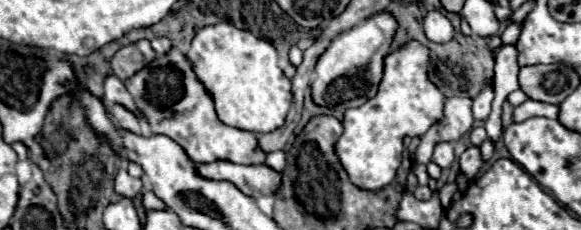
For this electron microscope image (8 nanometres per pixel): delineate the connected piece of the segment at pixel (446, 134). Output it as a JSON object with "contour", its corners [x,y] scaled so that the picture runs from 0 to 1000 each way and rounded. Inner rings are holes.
{"contour":[[[793,426],[793,435],[766,435],[766,504],[759,530],[745,539],[728,591],[725,626],[714,661],[718,704],[735,713],[742,696],[745,643],[756,617],[783,617],[797,583],[804,583],[814,548],[814,496],[811,496],[811,435]]]}

